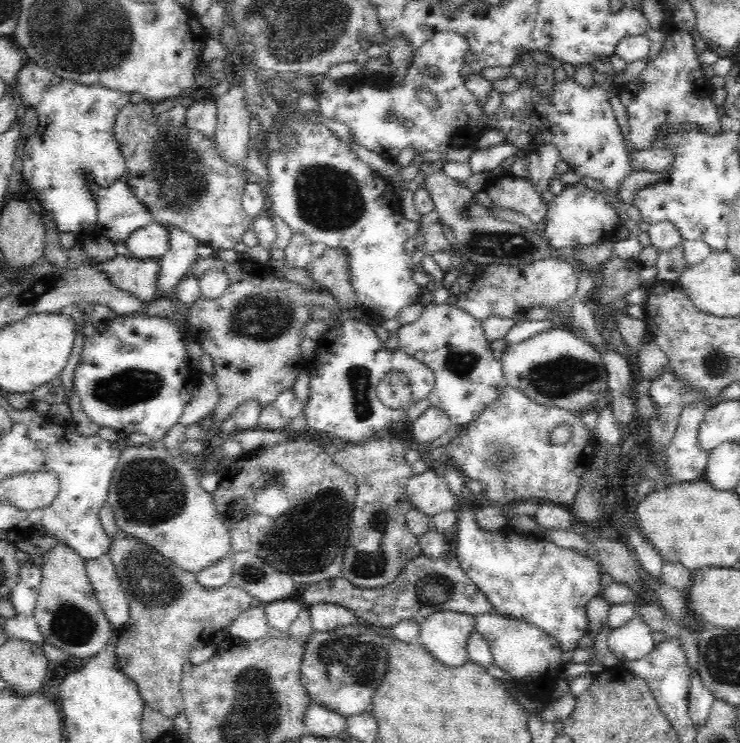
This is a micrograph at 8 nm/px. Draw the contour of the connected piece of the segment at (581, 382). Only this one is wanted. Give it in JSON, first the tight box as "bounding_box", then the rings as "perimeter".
{"bounding_box":[502,328,608,412],"perimeter":[[[568,328],[546,330],[506,348],[502,356],[502,368],[510,388],[520,390],[524,396],[528,396],[528,400],[546,408],[588,412],[608,404],[608,368],[596,350]]]}

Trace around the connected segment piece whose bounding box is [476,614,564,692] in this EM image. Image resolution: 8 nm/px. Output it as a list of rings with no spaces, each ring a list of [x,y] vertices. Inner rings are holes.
[[[482,614],[476,618],[476,630],[488,642],[492,656],[494,656],[494,664],[504,668],[506,672],[510,672],[514,676],[514,680],[536,680],[534,684],[530,682],[530,686],[536,692],[548,670],[558,670],[564,666],[564,662],[560,660],[560,654],[564,652],[560,642],[528,622],[512,620],[512,618],[500,616],[500,614]]]

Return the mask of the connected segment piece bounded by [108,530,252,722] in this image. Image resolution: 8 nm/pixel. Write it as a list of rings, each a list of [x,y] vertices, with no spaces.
[[[116,530],[108,556],[132,606],[128,624],[112,640],[118,666],[136,682],[144,702],[174,722],[174,718],[184,714],[182,680],[190,652],[212,644],[216,632],[228,628],[240,614],[250,610],[252,596],[232,584],[218,590],[202,588],[196,582],[196,574],[184,572],[158,550],[122,530]]]

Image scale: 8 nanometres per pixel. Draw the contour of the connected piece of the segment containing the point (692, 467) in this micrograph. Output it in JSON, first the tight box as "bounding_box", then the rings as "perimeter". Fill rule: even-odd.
{"bounding_box":[668,402,712,482],"perimeter":[[[700,402],[694,408],[686,408],[680,416],[676,436],[668,448],[668,464],[674,482],[692,482],[704,478],[712,452],[700,446],[700,426],[704,422],[706,408]]]}

